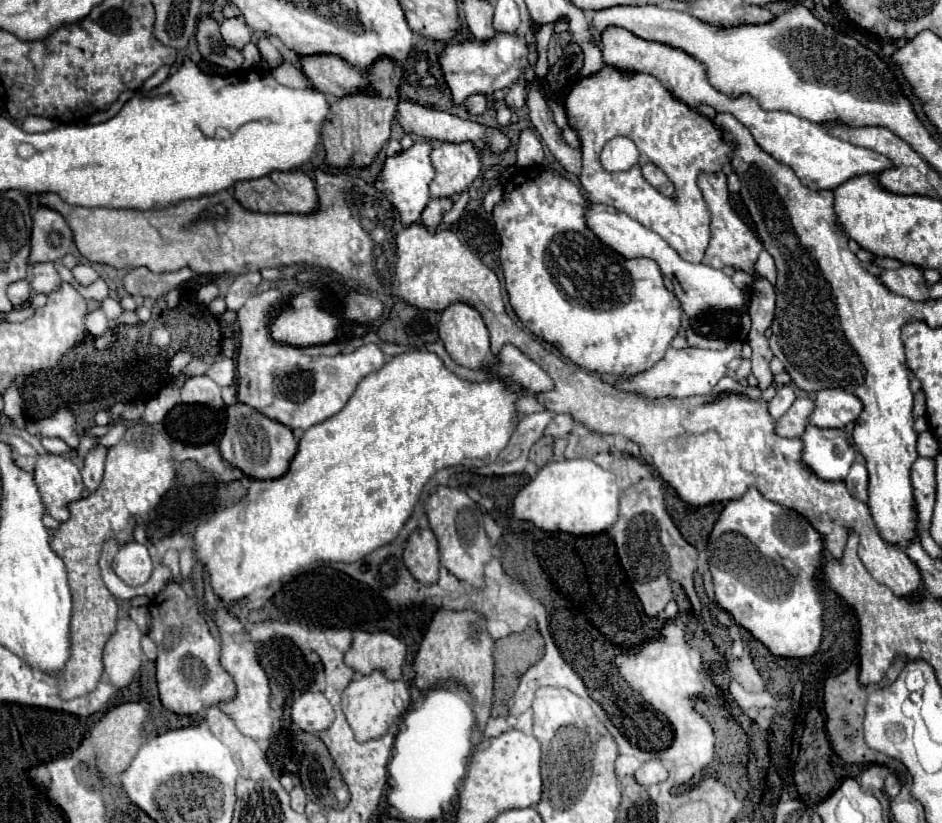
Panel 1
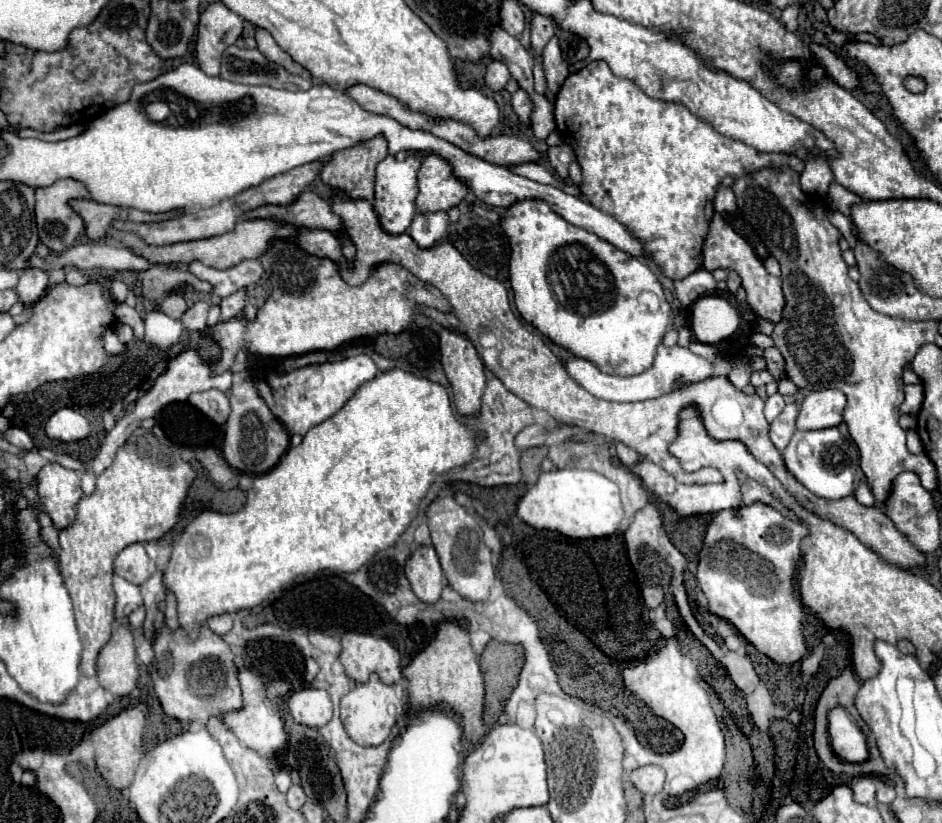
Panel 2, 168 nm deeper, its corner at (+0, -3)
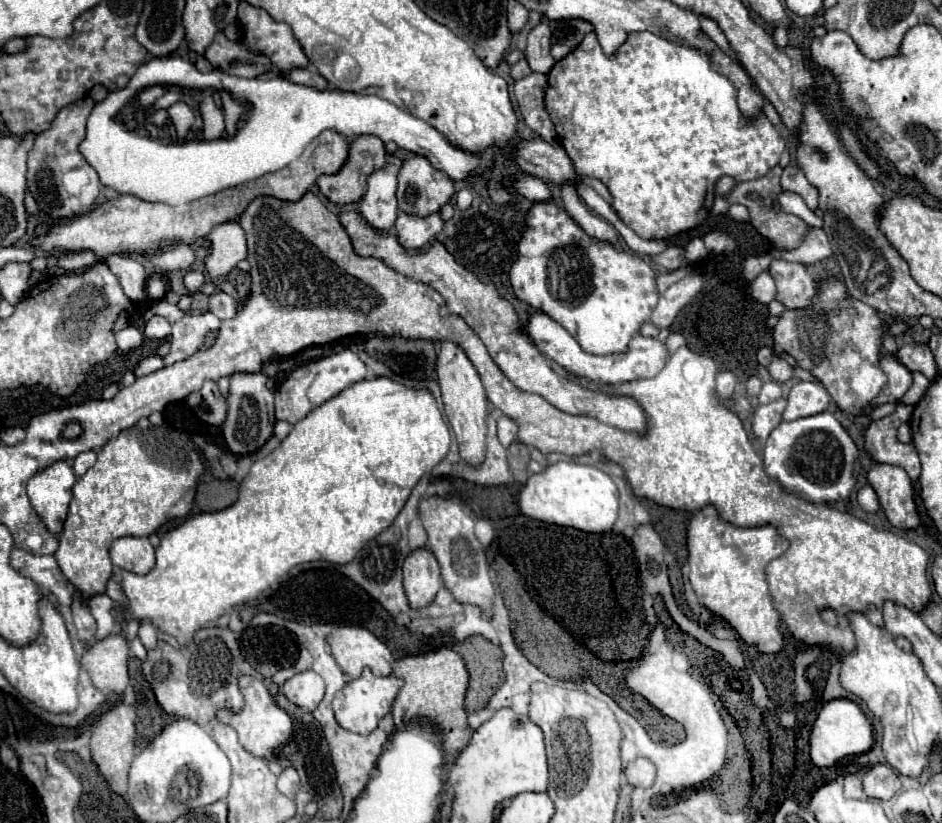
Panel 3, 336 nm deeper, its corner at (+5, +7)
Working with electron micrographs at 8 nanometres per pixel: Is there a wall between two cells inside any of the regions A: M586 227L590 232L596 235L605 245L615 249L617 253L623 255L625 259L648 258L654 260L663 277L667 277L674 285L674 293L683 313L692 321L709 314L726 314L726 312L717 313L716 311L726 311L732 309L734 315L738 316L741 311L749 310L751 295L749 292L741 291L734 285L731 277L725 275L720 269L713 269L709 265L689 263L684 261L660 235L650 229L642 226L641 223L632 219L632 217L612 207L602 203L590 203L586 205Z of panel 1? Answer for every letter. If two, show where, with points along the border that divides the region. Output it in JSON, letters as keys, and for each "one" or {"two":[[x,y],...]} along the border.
{"A":"one"}

